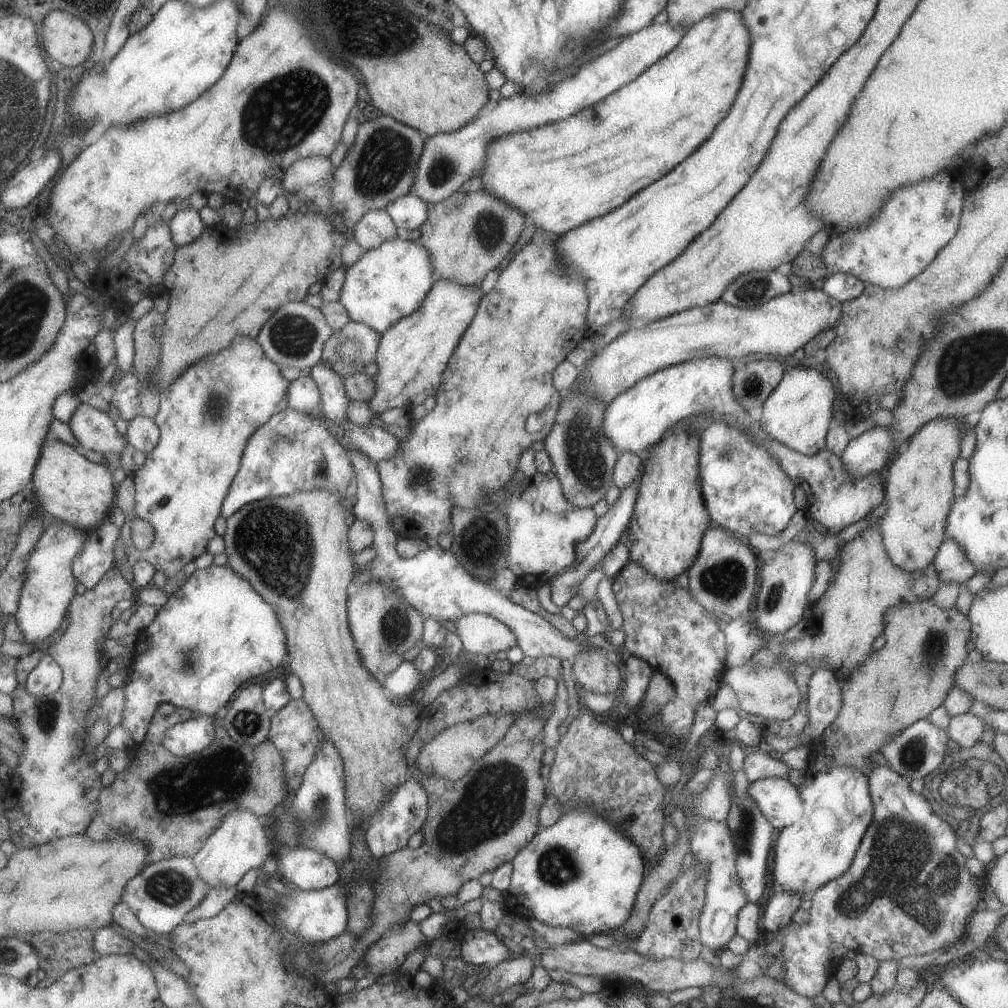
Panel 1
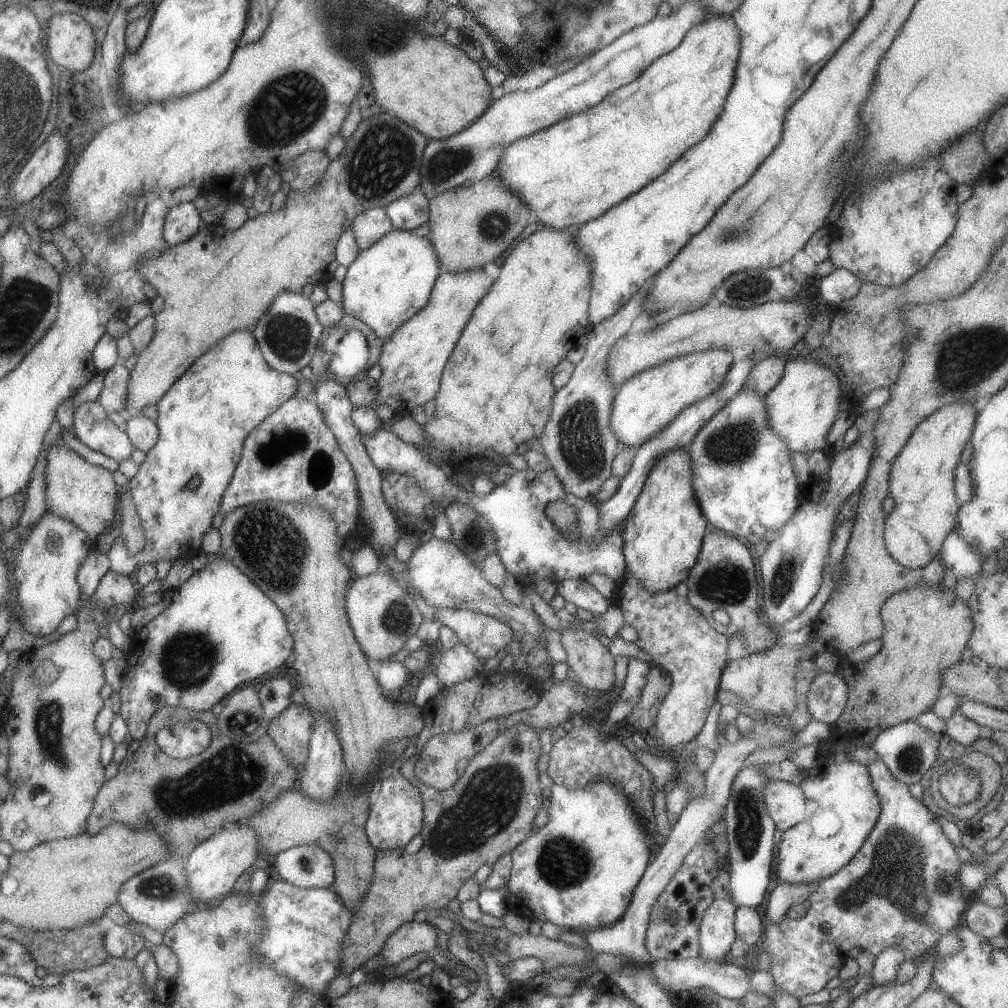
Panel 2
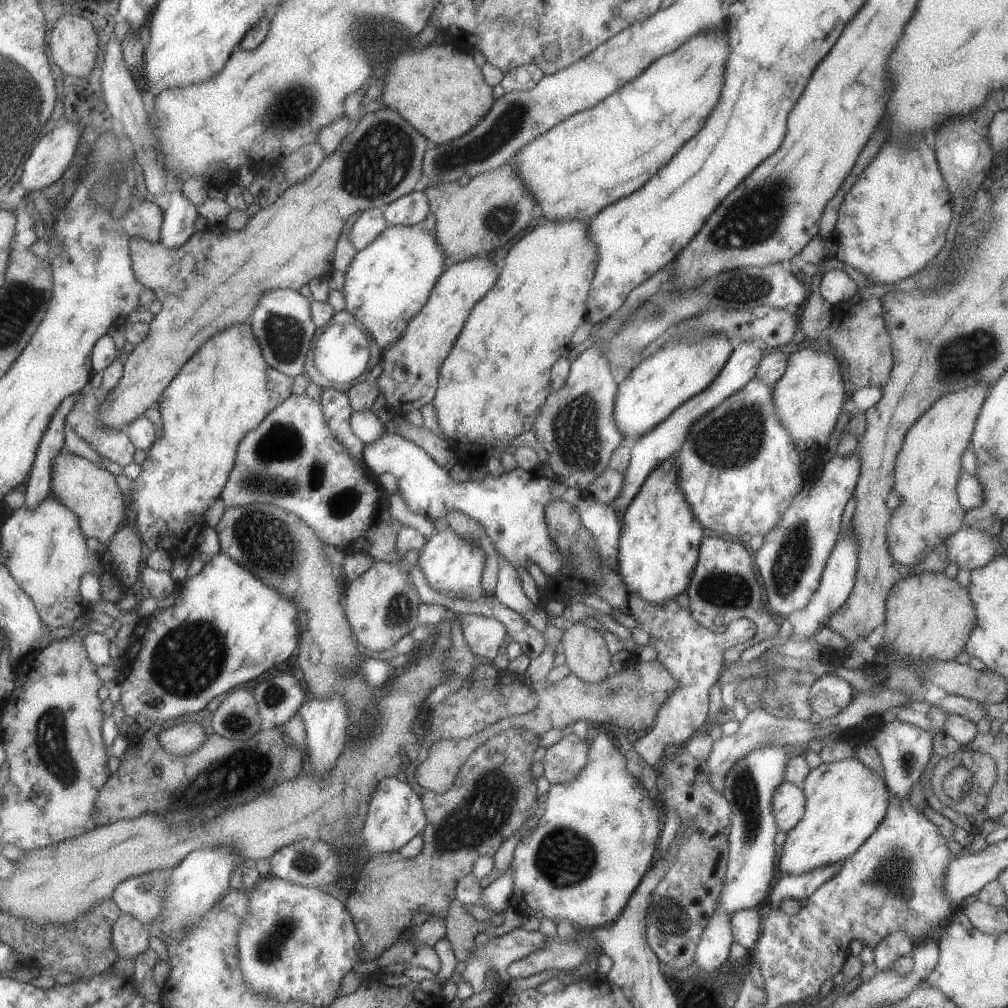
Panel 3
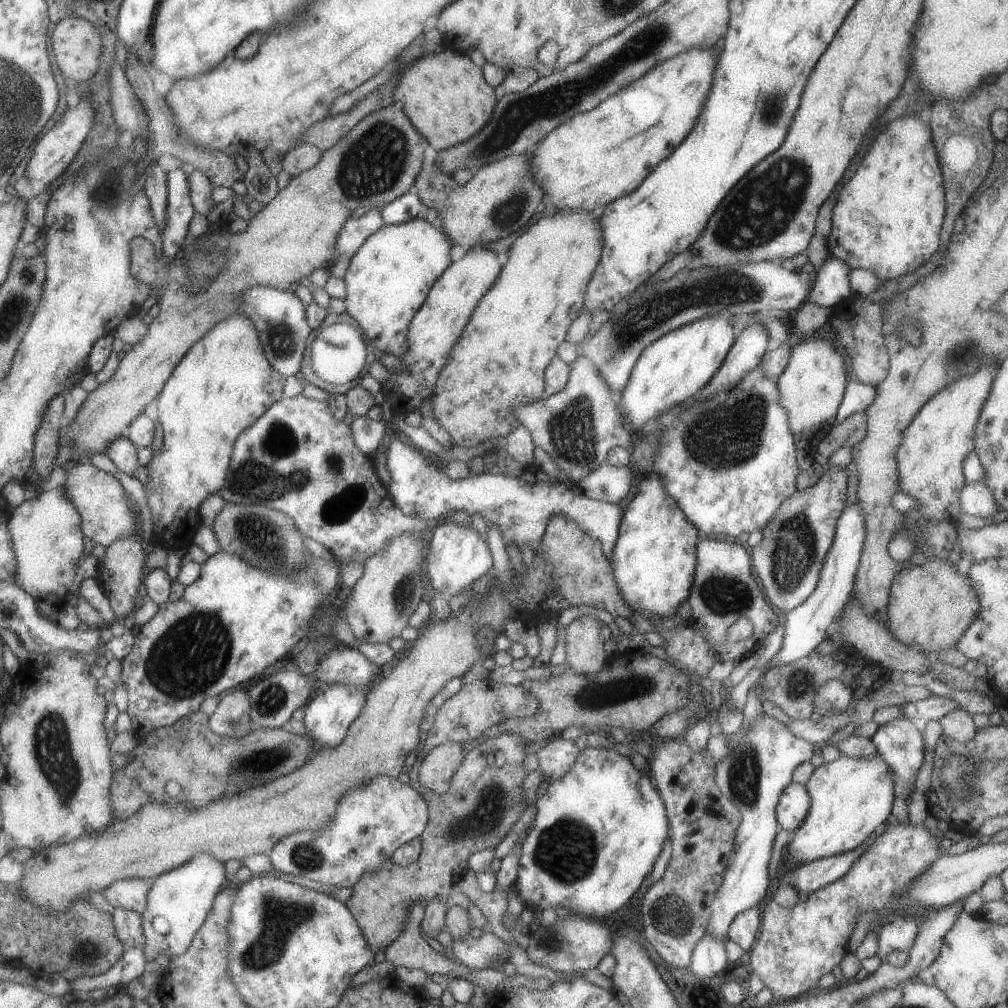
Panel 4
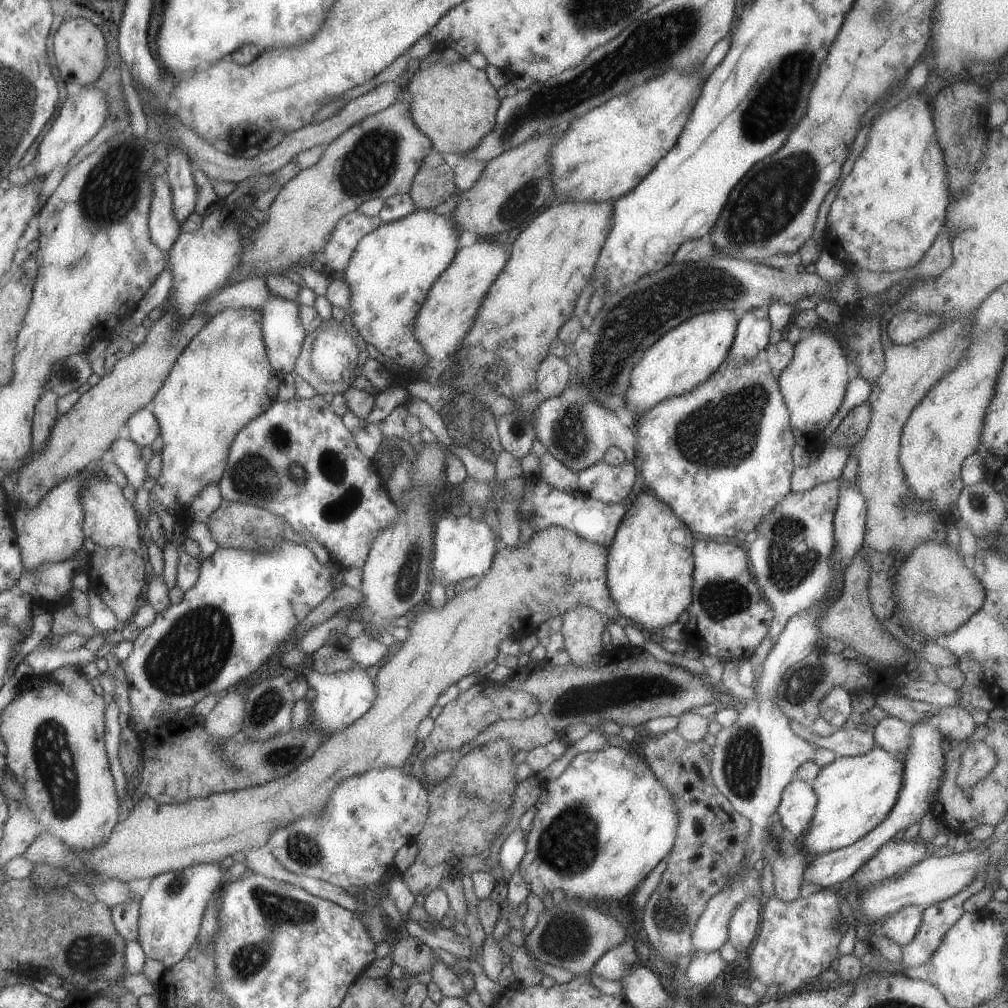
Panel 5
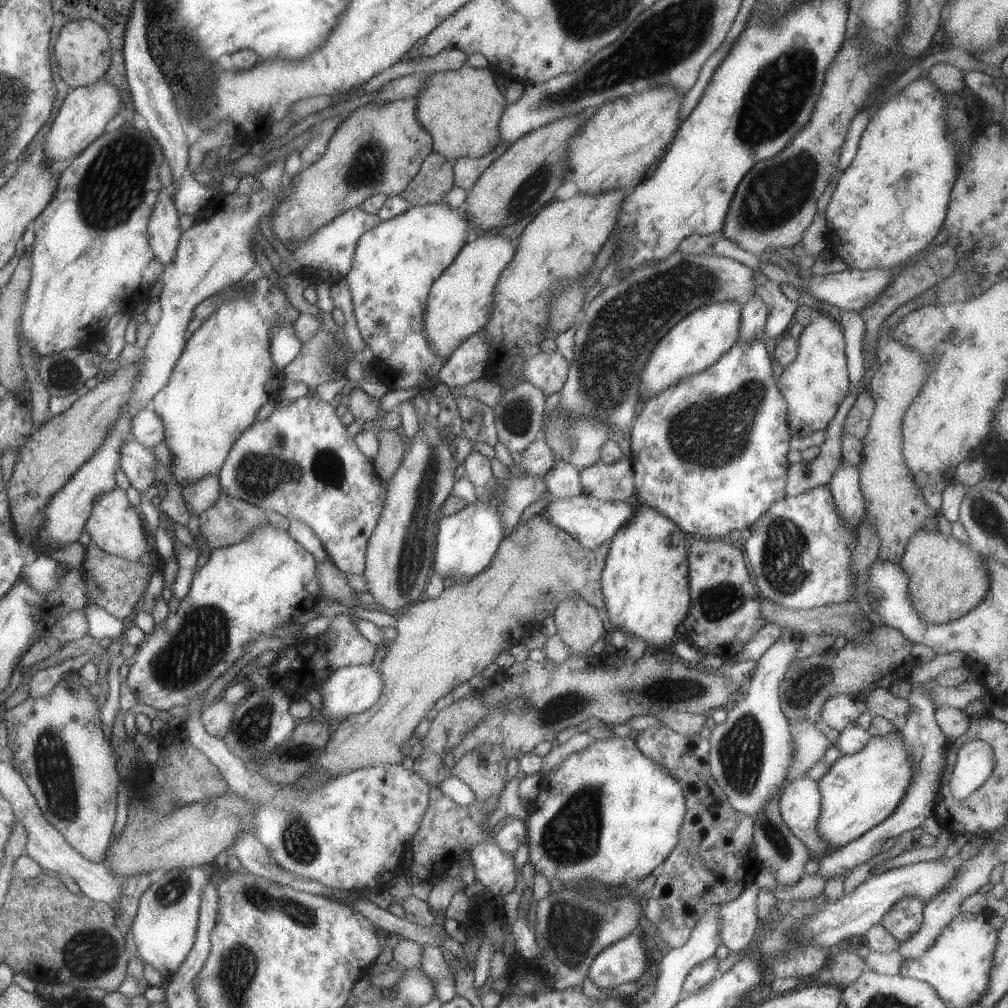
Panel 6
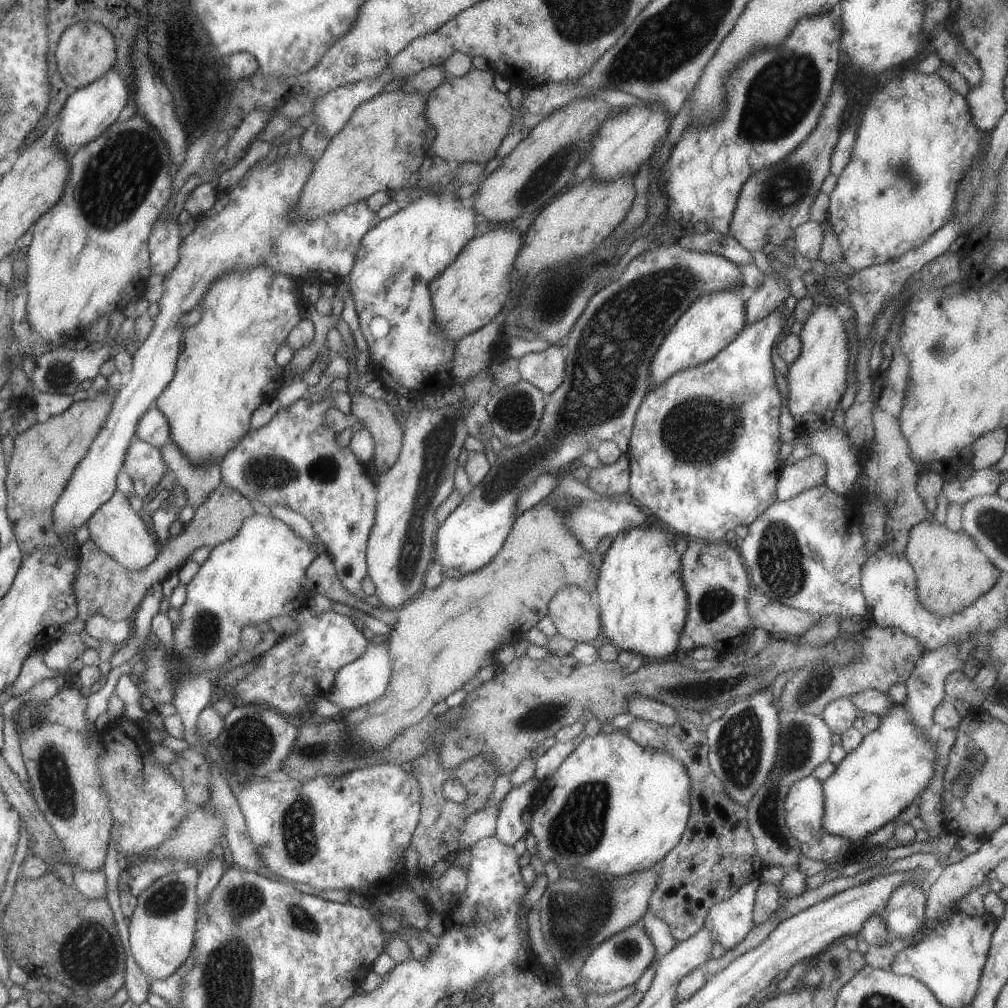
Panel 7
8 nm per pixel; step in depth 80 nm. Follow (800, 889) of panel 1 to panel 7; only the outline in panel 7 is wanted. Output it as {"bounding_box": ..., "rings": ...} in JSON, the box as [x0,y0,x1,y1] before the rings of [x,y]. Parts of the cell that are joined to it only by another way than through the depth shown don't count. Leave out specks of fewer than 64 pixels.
{"bounding_box":[820,703,940,844],"rings":[[[893,703],[890,706],[890,709],[887,711],[886,715],[883,715],[880,718],[880,725],[875,731],[871,731],[868,733],[863,733],[863,740],[859,743],[859,746],[855,747],[855,750],[846,753],[843,757],[843,760],[835,765],[836,769],[827,777],[825,780],[820,781],[822,786],[823,793],[823,816],[822,816],[822,827],[823,830],[826,830],[830,835],[840,836],[846,838],[851,844],[855,844],[856,842],[861,841],[867,835],[874,833],[875,830],[881,828],[884,824],[887,824],[891,819],[895,819],[907,806],[911,806],[917,798],[921,797],[921,792],[927,787],[928,782],[933,776],[933,765],[936,756],[939,756],[940,749],[934,748],[935,740],[931,740],[931,738],[926,739],[922,735],[922,731],[919,731],[908,718],[906,714],[906,710],[904,706],[901,704]]]}

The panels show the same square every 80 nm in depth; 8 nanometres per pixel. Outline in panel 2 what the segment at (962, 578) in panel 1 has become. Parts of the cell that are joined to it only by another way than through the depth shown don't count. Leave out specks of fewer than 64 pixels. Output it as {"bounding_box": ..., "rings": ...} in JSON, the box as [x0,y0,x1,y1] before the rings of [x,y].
{"bounding_box":[939,531,985,579],"rings":[[[955,531],[949,532],[941,544],[939,558],[946,570],[949,570],[955,579],[972,578],[981,571],[985,556],[971,546]]]}

